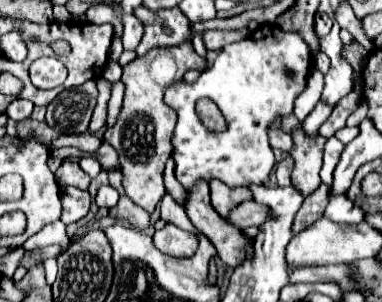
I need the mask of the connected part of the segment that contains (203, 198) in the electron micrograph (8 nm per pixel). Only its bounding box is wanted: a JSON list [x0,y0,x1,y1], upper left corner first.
[185,182,253,268]

